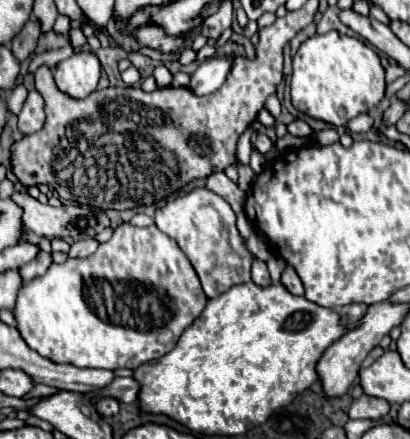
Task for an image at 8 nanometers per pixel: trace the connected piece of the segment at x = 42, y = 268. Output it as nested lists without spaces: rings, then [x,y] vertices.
[[[41,251],[31,263],[27,263],[27,265],[23,265],[23,267],[19,269],[19,275],[23,277],[23,283],[27,283],[27,281],[31,281],[31,279],[35,279],[35,277],[41,277],[41,275],[49,269],[51,263],[53,263],[53,261],[51,261],[51,255],[45,253],[45,251]]]

